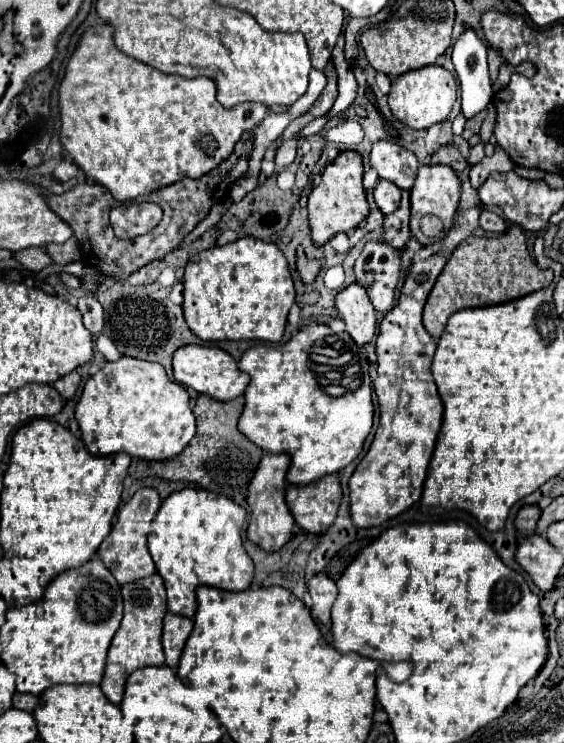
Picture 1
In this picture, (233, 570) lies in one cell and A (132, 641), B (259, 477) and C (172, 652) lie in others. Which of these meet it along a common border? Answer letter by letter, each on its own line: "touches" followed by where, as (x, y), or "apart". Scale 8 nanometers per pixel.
A: touches (165, 589)
B: touches (245, 526)
C: touches (180, 614)

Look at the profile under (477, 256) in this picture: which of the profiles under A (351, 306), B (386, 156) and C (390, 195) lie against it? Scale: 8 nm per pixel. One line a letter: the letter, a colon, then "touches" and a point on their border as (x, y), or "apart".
A: apart
B: apart
C: apart

